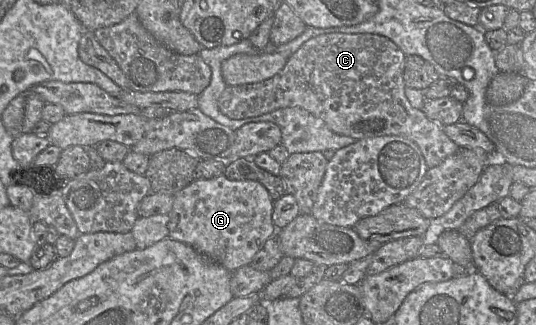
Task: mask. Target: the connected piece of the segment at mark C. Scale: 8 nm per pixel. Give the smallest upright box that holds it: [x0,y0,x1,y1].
[218,33,459,168]

